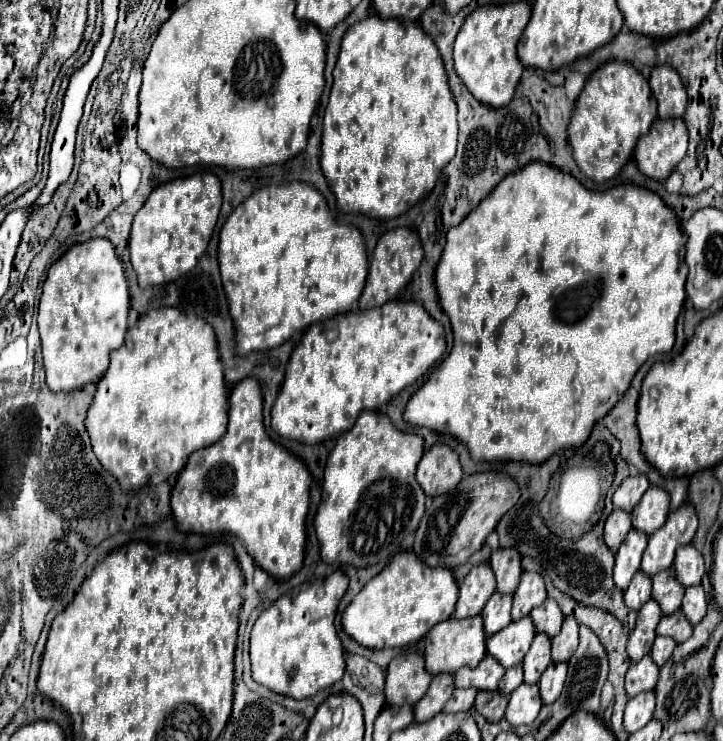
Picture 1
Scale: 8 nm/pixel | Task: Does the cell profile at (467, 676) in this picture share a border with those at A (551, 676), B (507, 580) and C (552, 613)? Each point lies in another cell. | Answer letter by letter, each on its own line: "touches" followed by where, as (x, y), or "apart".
A: apart
B: apart
C: apart

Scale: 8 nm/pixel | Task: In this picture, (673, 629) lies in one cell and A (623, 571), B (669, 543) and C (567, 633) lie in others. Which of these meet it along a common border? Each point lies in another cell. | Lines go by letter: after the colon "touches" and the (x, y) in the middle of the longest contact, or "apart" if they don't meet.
A: apart
B: apart
C: apart

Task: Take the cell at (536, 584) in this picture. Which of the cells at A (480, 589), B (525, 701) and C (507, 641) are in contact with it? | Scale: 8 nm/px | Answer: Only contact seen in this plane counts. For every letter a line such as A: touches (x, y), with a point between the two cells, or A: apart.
A: apart
B: apart
C: touches (520, 618)

